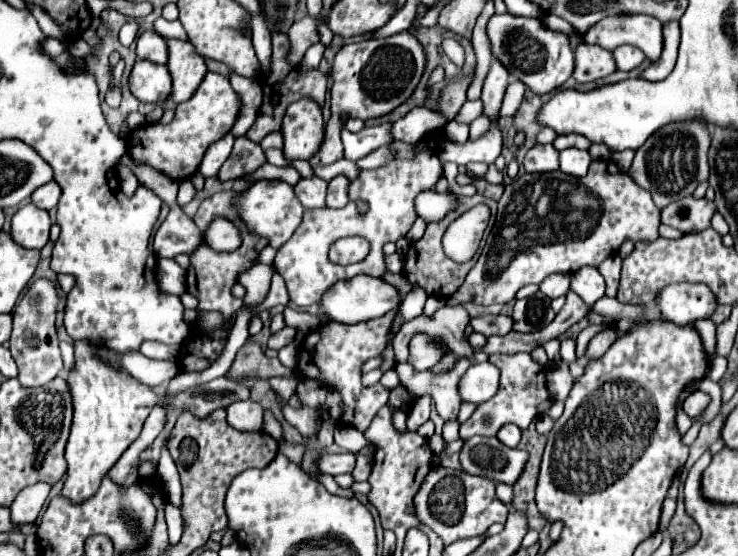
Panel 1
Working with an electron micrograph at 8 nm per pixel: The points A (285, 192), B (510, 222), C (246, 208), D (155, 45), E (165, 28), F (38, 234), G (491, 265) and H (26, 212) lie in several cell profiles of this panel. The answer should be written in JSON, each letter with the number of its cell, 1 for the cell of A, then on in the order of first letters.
{"A":1,"B":2,"C":1,"D":3,"E":4,"F":5,"G":2,"H":5}

